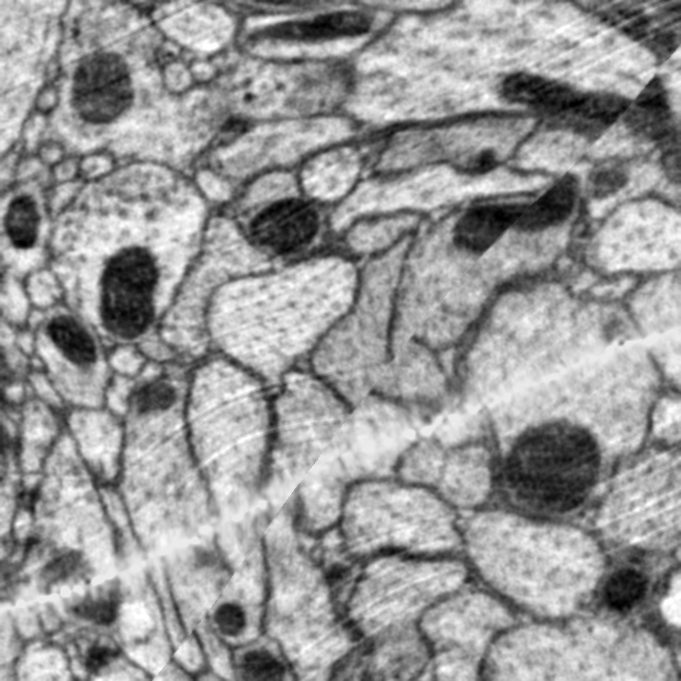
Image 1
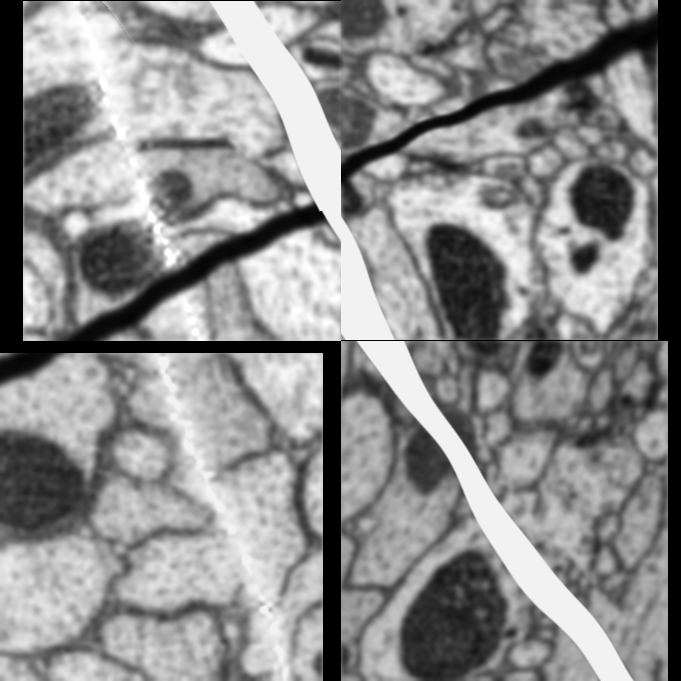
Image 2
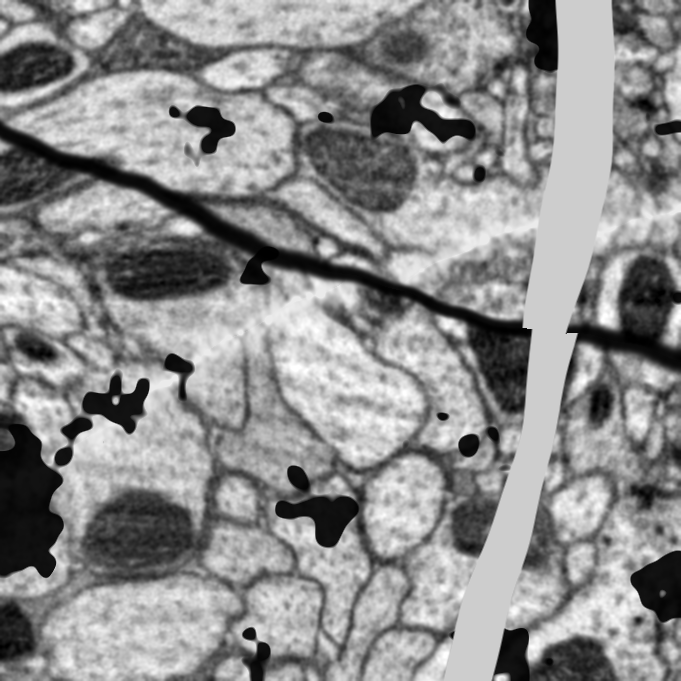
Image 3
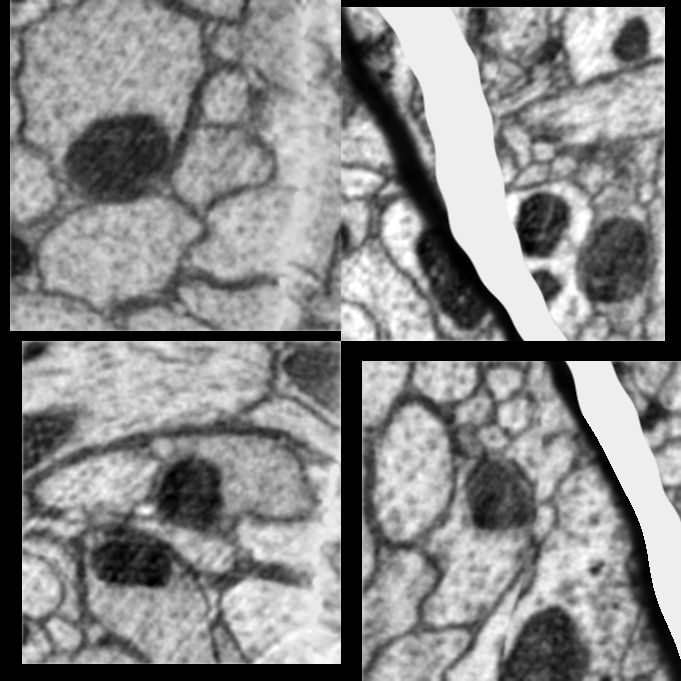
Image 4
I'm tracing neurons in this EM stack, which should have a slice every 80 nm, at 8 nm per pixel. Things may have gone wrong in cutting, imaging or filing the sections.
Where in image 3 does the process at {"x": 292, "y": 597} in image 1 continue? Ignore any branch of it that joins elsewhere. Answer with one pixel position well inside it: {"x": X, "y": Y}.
{"x": 378, "y": 605}

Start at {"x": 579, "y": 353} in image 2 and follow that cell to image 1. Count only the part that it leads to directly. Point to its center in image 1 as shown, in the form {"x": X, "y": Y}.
{"x": 43, "y": 289}

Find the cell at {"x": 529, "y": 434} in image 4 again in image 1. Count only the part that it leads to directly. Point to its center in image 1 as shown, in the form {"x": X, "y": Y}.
{"x": 101, "y": 439}

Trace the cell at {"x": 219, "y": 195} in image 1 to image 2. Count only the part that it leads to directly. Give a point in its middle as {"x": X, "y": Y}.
{"x": 384, "y": 165}

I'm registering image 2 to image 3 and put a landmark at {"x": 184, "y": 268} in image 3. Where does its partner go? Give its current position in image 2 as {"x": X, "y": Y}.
{"x": 145, "y": 261}

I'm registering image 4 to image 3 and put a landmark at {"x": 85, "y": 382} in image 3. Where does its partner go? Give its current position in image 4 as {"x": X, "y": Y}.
{"x": 42, "y": 657}

